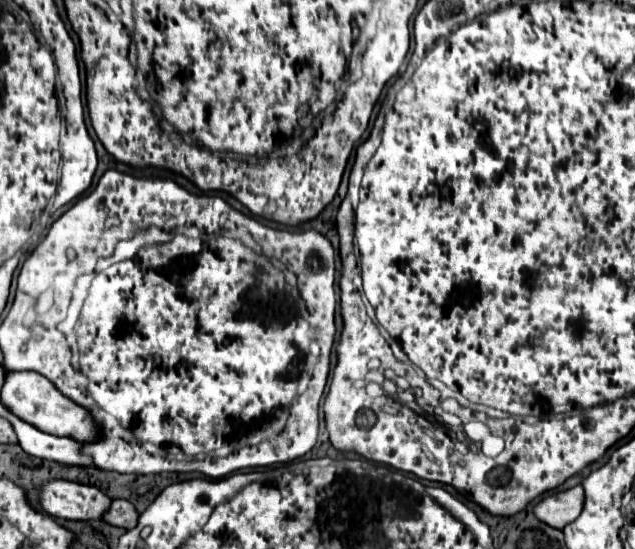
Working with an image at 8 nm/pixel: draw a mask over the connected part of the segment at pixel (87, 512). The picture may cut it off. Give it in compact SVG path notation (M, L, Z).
M69 480L43 482L39 500L47 514L65 520L101 518L111 504L111 498L107 498L99 488Z

